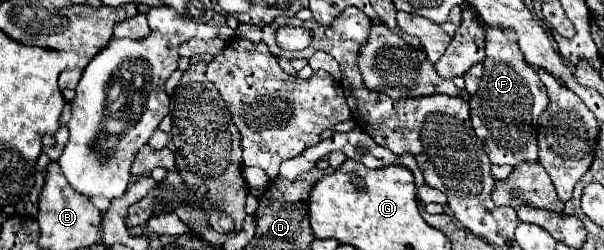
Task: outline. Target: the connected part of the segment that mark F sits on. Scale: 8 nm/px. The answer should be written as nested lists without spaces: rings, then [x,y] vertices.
[[[481,23],[481,25],[483,25],[483,29],[485,29],[485,53],[487,53],[487,57],[485,57],[485,61],[483,61],[485,73],[483,73],[483,77],[481,77],[479,89],[477,89],[477,93],[471,97],[471,123],[473,123],[473,129],[475,129],[477,137],[483,141],[485,151],[487,151],[487,157],[489,157],[489,161],[491,161],[493,165],[513,165],[513,167],[515,167],[515,165],[519,165],[519,163],[537,163],[537,119],[539,119],[539,115],[549,107],[547,89],[545,89],[545,85],[541,83],[537,71],[531,69],[531,67],[527,67],[527,63],[525,63],[525,59],[523,59],[523,53],[519,51],[519,47],[515,47],[515,35],[511,35],[511,31],[497,31],[497,27],[487,27],[485,23]]]

